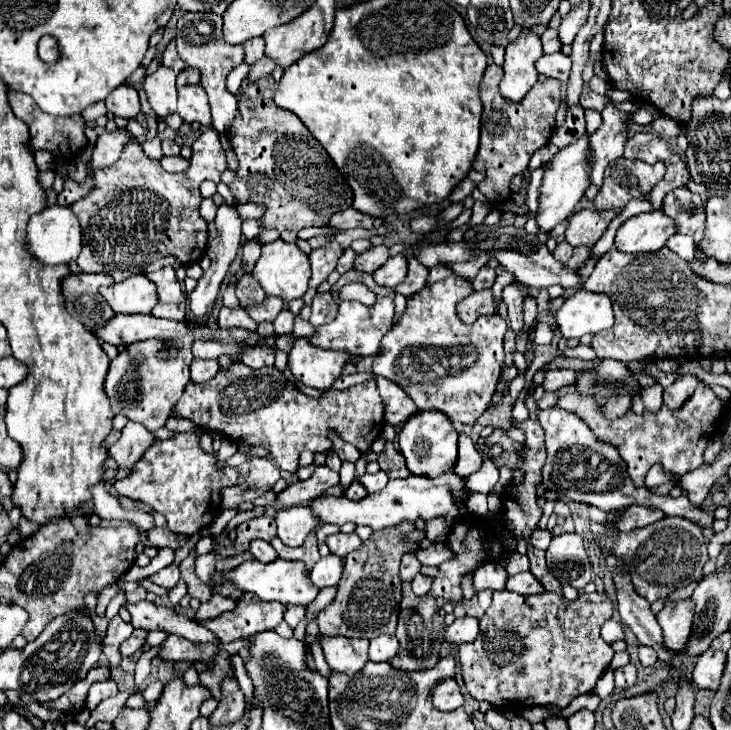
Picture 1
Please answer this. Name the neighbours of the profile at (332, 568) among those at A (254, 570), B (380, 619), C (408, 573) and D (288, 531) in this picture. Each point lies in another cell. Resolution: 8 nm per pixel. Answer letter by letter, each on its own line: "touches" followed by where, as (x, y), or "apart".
A: touches (312, 581)
B: touches (341, 573)
C: apart
D: apart

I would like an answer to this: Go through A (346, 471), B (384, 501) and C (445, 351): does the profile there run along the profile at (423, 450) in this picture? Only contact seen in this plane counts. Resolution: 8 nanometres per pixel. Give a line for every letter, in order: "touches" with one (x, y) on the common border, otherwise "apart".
A: apart
B: touches (431, 477)
C: touches (438, 412)

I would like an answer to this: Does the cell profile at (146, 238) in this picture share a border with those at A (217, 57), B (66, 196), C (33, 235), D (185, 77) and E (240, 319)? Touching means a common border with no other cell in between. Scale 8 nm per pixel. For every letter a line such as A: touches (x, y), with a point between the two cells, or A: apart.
A: touches (215, 130)
B: touches (87, 192)
C: touches (80, 230)
D: apart
E: apart

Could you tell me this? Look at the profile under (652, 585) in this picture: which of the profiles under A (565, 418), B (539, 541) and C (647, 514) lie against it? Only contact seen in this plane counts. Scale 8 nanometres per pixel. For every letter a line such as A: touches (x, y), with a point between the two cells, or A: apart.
A: touches (687, 519)
B: apart
C: touches (644, 525)

